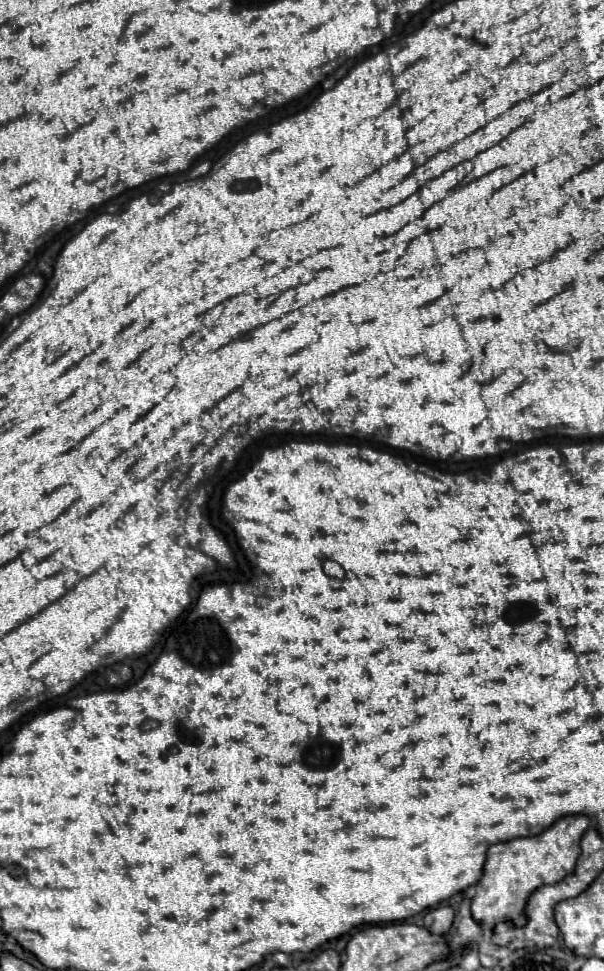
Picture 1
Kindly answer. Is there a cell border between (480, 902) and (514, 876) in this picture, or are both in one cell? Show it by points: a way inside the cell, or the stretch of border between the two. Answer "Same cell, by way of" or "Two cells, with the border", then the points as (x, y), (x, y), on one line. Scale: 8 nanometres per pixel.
Same cell, by way of (500, 890)

